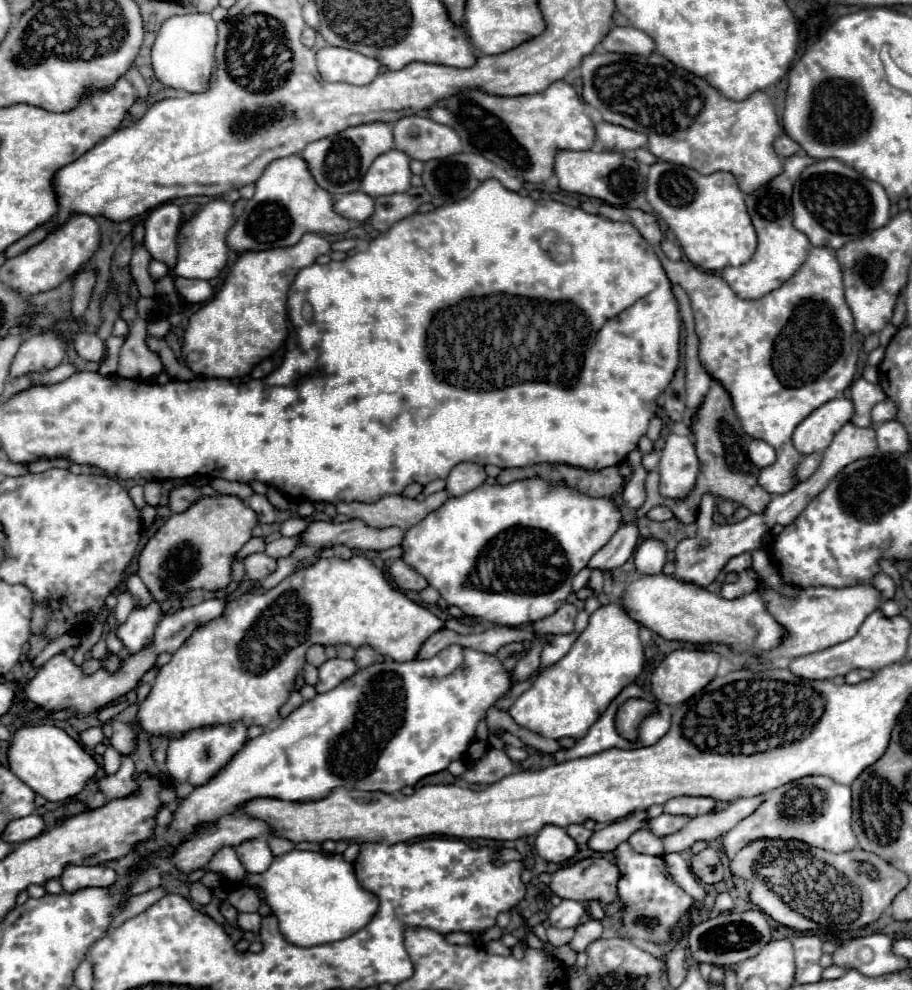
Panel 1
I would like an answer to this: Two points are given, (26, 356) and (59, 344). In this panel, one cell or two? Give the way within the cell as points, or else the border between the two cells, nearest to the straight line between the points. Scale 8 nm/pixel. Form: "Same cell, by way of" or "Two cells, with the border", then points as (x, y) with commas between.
Same cell, by way of (42, 348)

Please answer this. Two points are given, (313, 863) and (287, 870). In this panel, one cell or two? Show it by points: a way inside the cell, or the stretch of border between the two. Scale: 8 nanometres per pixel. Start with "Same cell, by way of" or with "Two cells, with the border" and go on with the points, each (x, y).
Same cell, by way of (298, 861)

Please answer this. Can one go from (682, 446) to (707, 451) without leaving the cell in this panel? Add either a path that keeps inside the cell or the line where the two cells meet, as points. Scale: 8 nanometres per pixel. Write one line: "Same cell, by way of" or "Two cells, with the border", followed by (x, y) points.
Two cells, with the border (665, 499), (684, 499), (696, 485), (700, 461), (696, 454), (695, 442), (689, 433)

